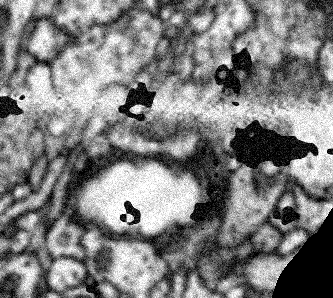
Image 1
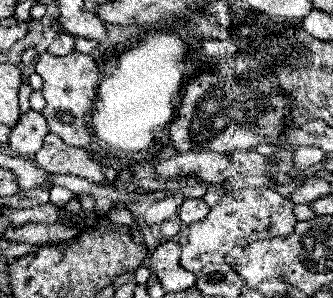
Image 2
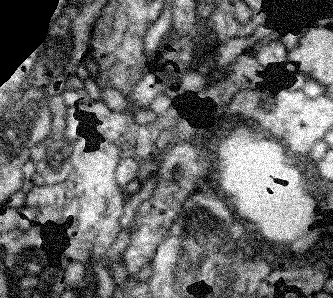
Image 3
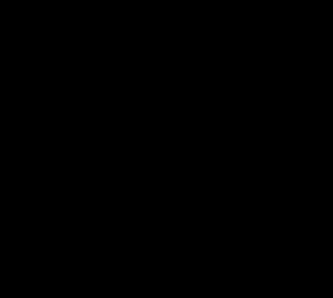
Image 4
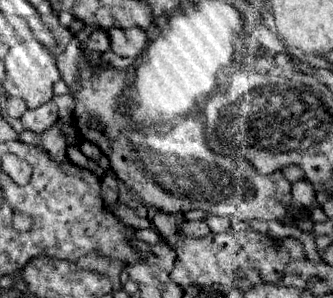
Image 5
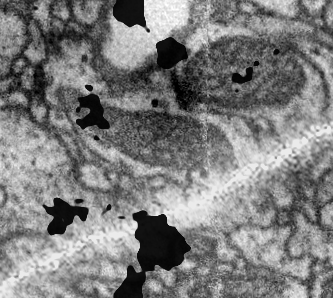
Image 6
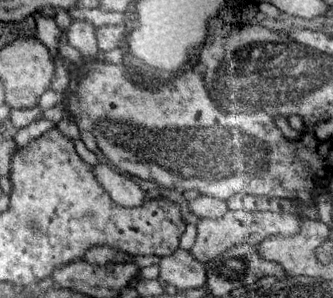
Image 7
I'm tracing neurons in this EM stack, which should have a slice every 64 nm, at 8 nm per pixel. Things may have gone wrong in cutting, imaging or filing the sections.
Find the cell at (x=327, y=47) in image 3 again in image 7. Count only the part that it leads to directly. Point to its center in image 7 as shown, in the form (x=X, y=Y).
(x=26, y=67)

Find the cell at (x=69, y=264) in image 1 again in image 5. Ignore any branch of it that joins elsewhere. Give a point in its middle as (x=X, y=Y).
(x=39, y=120)

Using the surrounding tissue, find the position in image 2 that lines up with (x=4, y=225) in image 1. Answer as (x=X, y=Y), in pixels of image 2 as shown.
(x=42, y=216)

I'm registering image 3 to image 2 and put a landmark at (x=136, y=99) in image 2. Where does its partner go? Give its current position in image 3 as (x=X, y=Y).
(x=255, y=170)

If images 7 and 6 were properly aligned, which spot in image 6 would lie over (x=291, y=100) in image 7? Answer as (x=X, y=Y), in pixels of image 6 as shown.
(x=263, y=100)

